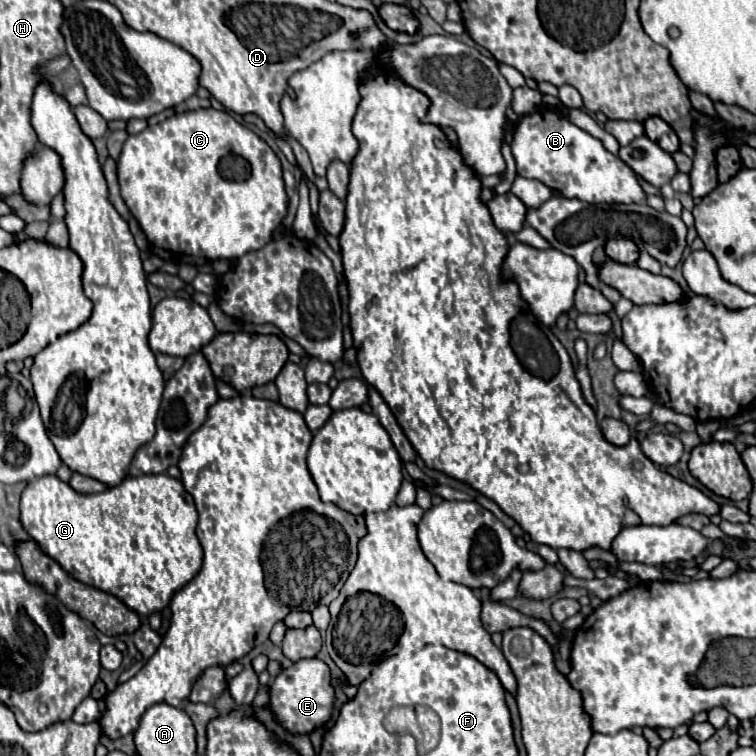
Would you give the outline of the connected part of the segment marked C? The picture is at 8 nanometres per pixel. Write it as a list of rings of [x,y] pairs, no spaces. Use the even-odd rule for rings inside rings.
[[[212,107],[186,111],[186,113],[174,115],[174,117],[168,117],[162,123],[146,127],[138,135],[130,135],[118,157],[118,183],[120,183],[120,195],[122,195],[124,203],[128,205],[128,209],[132,211],[132,215],[136,217],[136,221],[140,223],[144,235],[152,247],[152,253],[156,253],[158,257],[162,257],[166,261],[174,261],[178,265],[188,263],[188,265],[202,267],[202,265],[218,261],[218,259],[240,259],[248,251],[258,251],[272,239],[274,229],[282,223],[282,219],[286,217],[286,211],[288,211],[288,195],[286,195],[286,187],[284,187],[284,179],[282,179],[282,165],[280,165],[280,159],[276,157],[276,153],[268,147],[266,141],[262,141],[254,131],[246,129],[242,123],[238,123],[232,115],[228,115],[226,111],[216,111]]]

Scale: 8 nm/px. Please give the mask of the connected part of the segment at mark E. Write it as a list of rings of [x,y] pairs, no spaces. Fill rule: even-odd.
[[[318,657],[300,659],[292,667],[282,669],[278,677],[270,683],[270,701],[268,707],[274,713],[274,719],[290,735],[310,735],[314,729],[322,729],[334,713],[336,691],[330,677],[330,667]]]

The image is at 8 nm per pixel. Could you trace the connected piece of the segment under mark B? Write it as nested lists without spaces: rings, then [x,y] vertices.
[[[542,109],[542,113],[536,111],[518,119],[512,137],[512,155],[520,177],[538,179],[568,199],[580,199],[590,205],[644,203],[644,191],[632,169],[606,151],[602,141],[552,109]]]

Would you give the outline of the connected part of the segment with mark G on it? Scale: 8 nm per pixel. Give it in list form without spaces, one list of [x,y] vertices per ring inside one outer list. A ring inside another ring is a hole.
[[[44,475],[26,485],[20,501],[20,519],[28,535],[46,555],[60,563],[74,579],[118,597],[138,615],[152,615],[168,607],[172,595],[196,577],[202,567],[202,547],[196,537],[198,513],[192,495],[180,479],[170,475],[126,477],[118,487],[94,495],[78,495],[56,475]]]

